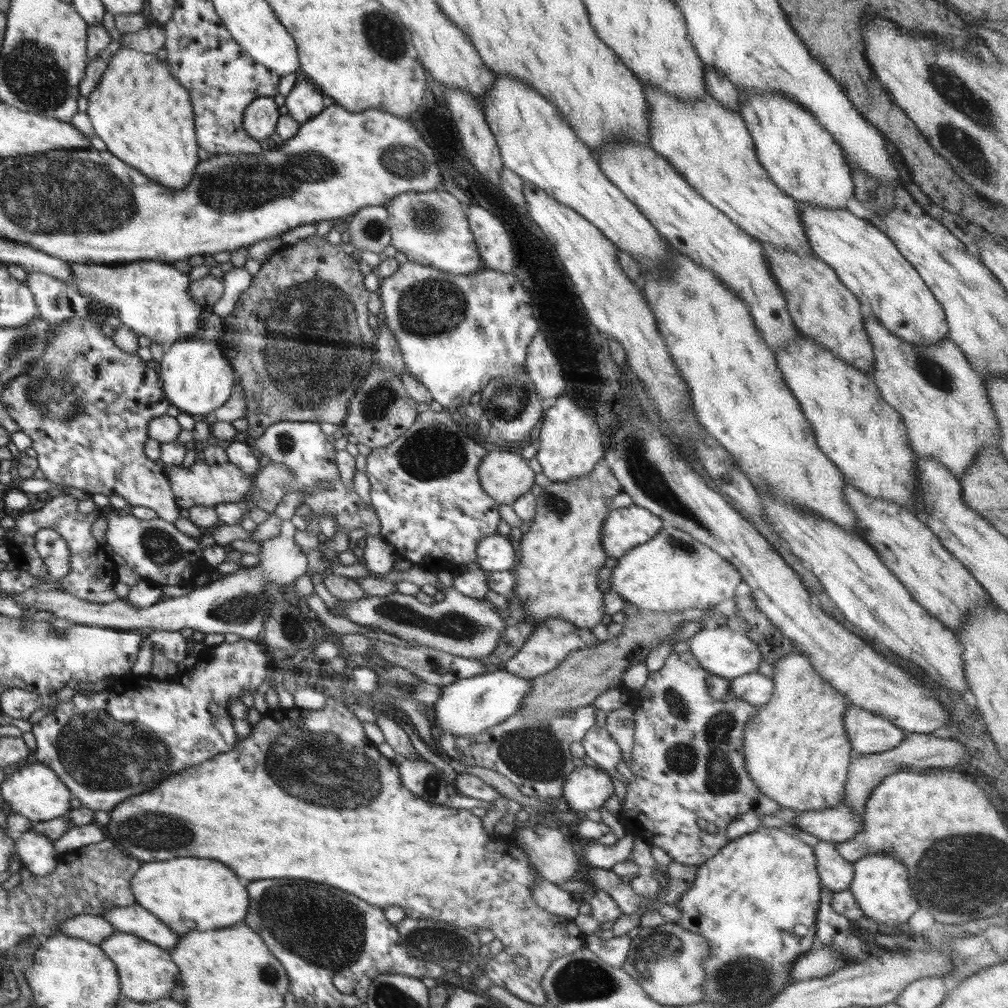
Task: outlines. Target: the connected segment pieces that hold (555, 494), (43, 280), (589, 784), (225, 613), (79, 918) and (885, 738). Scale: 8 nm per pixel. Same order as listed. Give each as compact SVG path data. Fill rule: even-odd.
M602 458L588 474L564 482L550 482L543 488L540 496L535 497L534 518L528 532L519 540L522 554L520 562L510 569L515 576L515 585L507 598L517 596L520 600L527 600L523 604L521 613L516 616L519 624L524 623L524 618L528 615L536 621L548 617L560 617L582 629L592 629L602 621L605 615L605 593L598 587L597 574L604 566L607 556L601 545L601 530L604 519L610 512L607 505L619 492L622 492L622 486L606 460Z
M37 271L30 272L25 282L29 289L32 290L34 300L36 300L38 318L42 319L46 324L54 326L74 316L87 315L88 298L80 295L78 288L73 283L58 280L57 277Z
M584 765L575 768L563 784L563 804L576 812L597 810L614 793L614 785L606 770L598 770Z
M290 519L282 521L280 534L274 538L263 540L260 544L259 564L240 566L233 574L208 582L207 585L194 586L185 596L164 597L148 608L132 606L124 598L109 603L88 602L80 600L67 592L58 589L36 591L28 588L24 593L10 594L17 604L25 604L28 608L34 605L37 610L52 612L53 618L72 620L80 626L106 626L106 628L126 628L126 630L147 631L180 631L184 628L201 633L235 634L244 639L254 639L263 630L267 596L262 591L265 584L273 582L278 586L290 589L292 584L307 574L309 560L301 546L294 541L295 526Z
M76 915L73 919L65 920L61 927L57 928L58 934L69 936L70 938L82 938L92 944L100 944L104 939L113 935L113 924L102 918L100 915Z
M854 705L848 706L843 719L854 757L888 752L910 735L883 716Z

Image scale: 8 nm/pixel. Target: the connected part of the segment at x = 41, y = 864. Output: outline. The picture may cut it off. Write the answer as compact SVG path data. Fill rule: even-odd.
M28 830L18 834L16 854L22 867L28 868L34 876L46 876L56 867L56 846L47 836Z

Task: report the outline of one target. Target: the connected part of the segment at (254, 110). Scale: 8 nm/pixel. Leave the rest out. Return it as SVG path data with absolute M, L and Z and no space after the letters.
M262 96L253 100L243 112L243 129L254 141L267 140L277 127L281 114L274 97Z

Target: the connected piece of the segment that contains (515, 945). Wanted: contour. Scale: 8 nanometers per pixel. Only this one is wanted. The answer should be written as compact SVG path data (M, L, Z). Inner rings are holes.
M328 696L326 701L327 703L324 705L324 708L320 710L305 709L296 705L292 708L283 708L280 706L275 709L268 708L262 714L261 720L251 725L251 733L235 742L233 750L214 756L211 760L206 760L206 762L202 762L202 764L198 764L194 768L181 770L178 774L174 774L172 778L164 780L160 786L152 788L150 792L137 794L123 800L109 812L110 822L104 826L104 830L107 831L108 836L113 838L119 846L125 848L126 852L130 853L130 856L134 856L134 858L142 860L142 862L174 860L174 856L212 858L212 860L220 860L222 864L226 864L228 868L232 868L238 876L242 876L240 882L244 886L248 882L252 882L252 880L262 880L262 878L284 878L284 876L290 876L290 878L310 878L310 880L326 882L330 886L336 886L340 890L350 892L350 894L358 896L358 898L366 900L368 904L372 904L372 906L376 906L376 908L382 910L392 906L392 904L398 904L398 906L404 908L406 916L410 918L425 918L440 922L449 922L457 927L468 928L472 932L476 932L476 928L488 928L488 930L492 930L493 934L496 934L496 938L500 938L500 942L502 942L504 948L500 952L500 966L494 966L496 972L484 971L482 974L487 976L494 985L505 988L514 996L530 1004L544 1006L546 995L540 984L544 973L561 956L570 954L586 946L587 935L574 923L574 919L544 911L544 909L536 905L536 902L532 898L531 888L533 887L534 881L539 881L542 879L542 876L534 868L532 862L528 860L528 853L524 851L524 847L518 845L512 836L506 838L506 840L492 840L490 842L488 834L484 832L482 820L474 815L470 809L452 808L448 803L444 805L430 804L414 796L401 783L399 768L393 761L385 758L378 751L376 745L366 737L362 728L362 722L357 719L353 711L342 701L336 700L331 696ZM520 955L525 956L526 960L528 960L528 965L524 968L519 967L512 960L514 956Z

